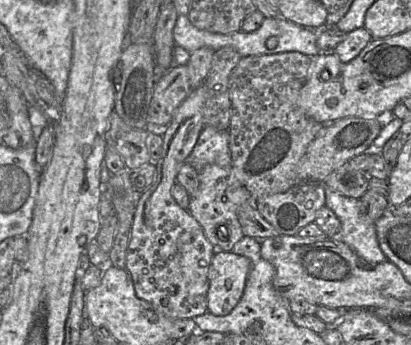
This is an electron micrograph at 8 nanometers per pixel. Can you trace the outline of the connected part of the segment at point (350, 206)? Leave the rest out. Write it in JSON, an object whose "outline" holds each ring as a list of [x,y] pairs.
{"outline":[[[325,184],[323,186],[325,205],[341,222],[340,240],[369,263],[386,261],[377,239],[375,223],[363,213],[360,200],[342,195]]]}

